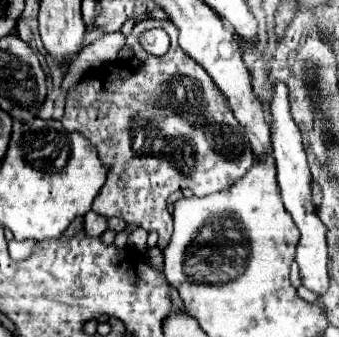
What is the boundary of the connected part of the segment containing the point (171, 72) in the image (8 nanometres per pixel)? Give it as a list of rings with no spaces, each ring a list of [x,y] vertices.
[[[165,19],[141,21],[127,37],[127,45],[133,49],[133,55],[145,63],[143,71],[131,73],[129,67],[119,63],[95,69],[95,75],[93,71],[87,71],[85,79],[69,91],[61,123],[67,131],[79,131],[83,137],[89,137],[91,145],[95,145],[99,153],[99,159],[107,165],[107,181],[93,201],[93,211],[103,217],[119,217],[125,223],[135,223],[145,231],[155,231],[159,235],[159,249],[165,249],[173,233],[173,217],[167,211],[169,195],[183,189],[191,189],[195,197],[223,191],[241,179],[251,169],[255,159],[243,127],[235,121],[227,99],[215,87],[205,69],[187,57],[187,53],[179,47],[177,33],[169,33],[171,47],[161,57],[155,57],[141,47],[139,35],[153,27],[165,29]]]

